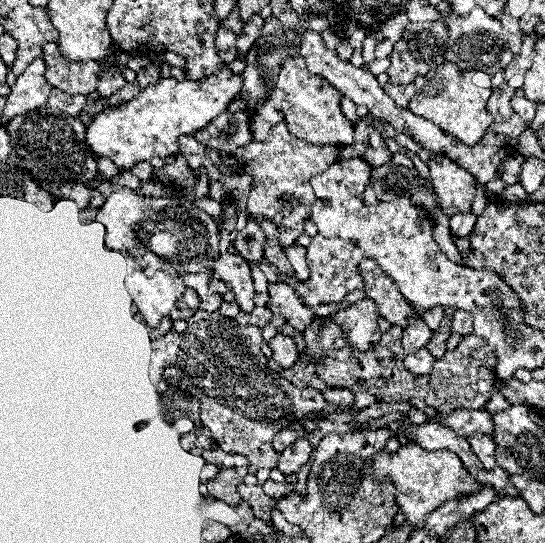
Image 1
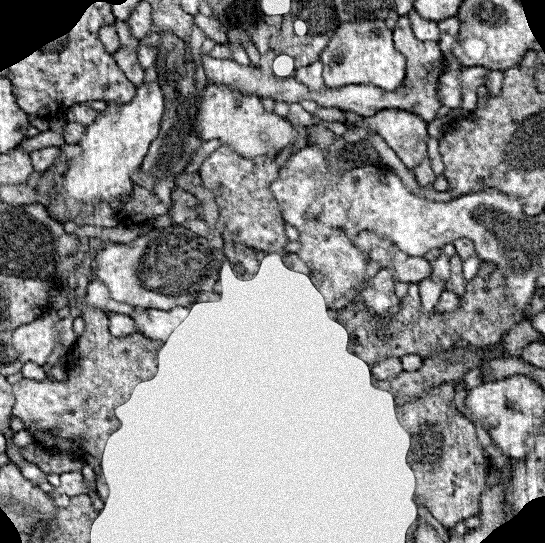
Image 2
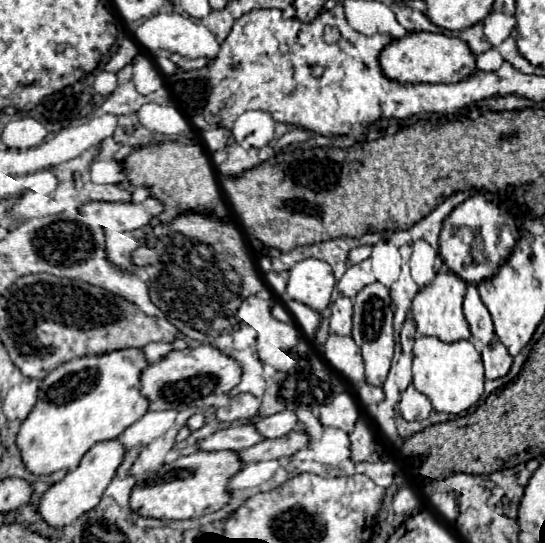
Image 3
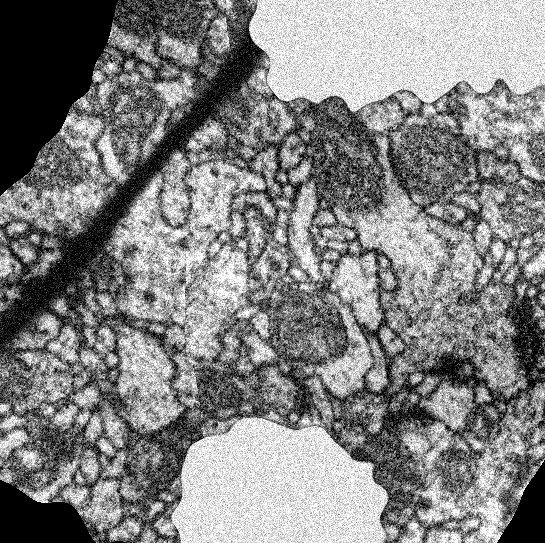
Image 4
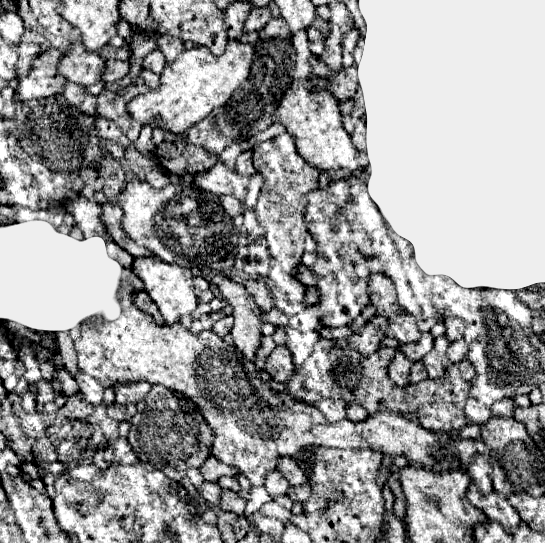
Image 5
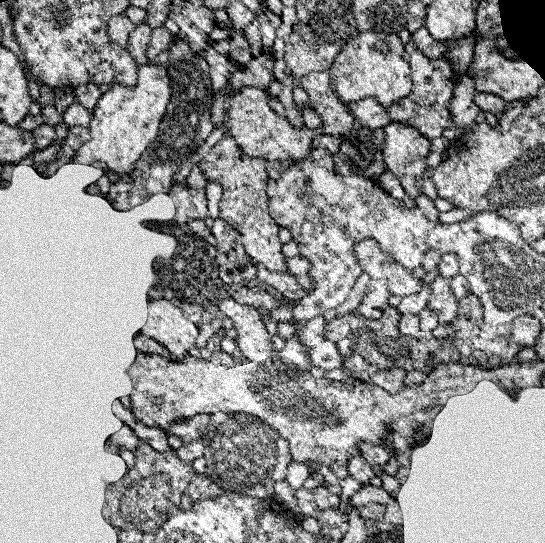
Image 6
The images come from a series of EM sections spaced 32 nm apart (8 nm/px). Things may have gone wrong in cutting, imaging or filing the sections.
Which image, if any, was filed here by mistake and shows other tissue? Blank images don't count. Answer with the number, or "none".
3

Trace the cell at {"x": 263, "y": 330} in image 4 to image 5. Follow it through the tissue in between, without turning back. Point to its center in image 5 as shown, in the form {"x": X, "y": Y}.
{"x": 233, "y": 207}

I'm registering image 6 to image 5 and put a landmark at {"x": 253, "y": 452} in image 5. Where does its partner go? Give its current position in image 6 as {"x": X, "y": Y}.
{"x": 329, "y": 446}

